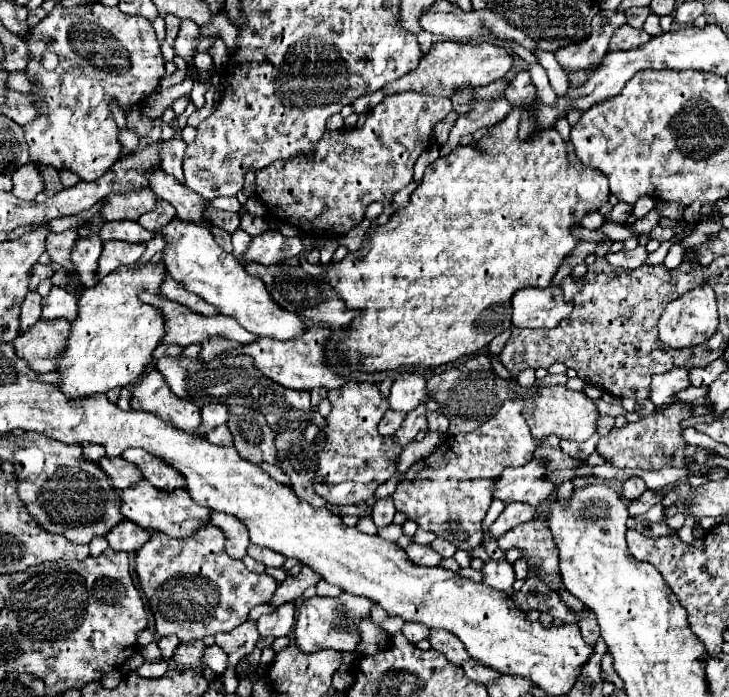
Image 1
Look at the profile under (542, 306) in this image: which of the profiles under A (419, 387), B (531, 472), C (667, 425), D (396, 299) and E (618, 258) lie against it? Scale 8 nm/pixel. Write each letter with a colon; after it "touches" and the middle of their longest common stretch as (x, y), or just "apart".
A: apart
B: apart
C: apart
D: touches (515, 293)
E: apart

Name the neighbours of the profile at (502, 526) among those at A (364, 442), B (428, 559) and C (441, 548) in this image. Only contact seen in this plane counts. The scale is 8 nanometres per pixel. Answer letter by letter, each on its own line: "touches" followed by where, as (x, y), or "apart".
A: apart
B: apart
C: apart

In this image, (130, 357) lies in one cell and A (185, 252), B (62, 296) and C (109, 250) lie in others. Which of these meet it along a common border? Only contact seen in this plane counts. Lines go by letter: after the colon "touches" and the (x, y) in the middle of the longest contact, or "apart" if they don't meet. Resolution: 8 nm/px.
A: touches (164, 267)
B: touches (77, 308)
C: touches (116, 270)

